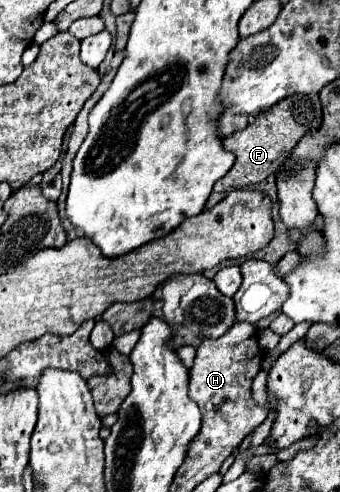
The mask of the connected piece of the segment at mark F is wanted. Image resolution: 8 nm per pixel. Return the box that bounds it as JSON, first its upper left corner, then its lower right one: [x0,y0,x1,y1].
[214,94,322,192]

